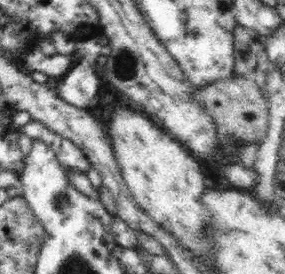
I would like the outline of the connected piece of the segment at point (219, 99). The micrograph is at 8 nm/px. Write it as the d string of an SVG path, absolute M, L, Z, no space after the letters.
M233 75L200 87L193 86L194 98L211 115L223 133L242 142L261 142L268 130L268 101L255 81L244 76Z

